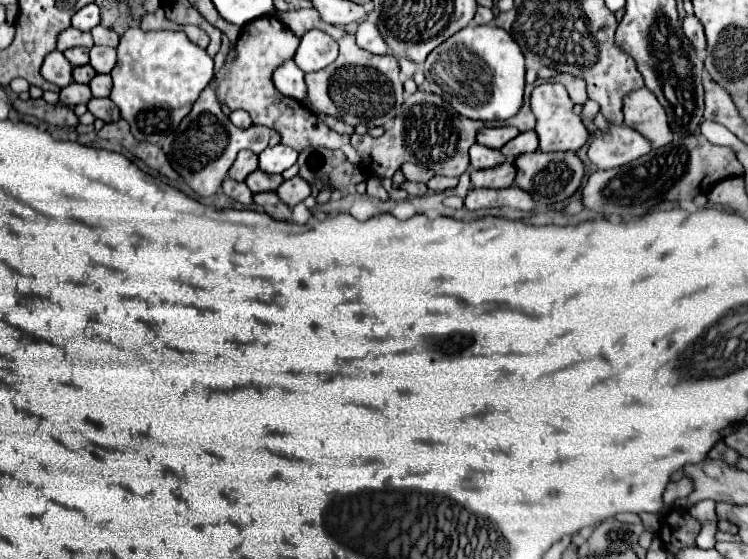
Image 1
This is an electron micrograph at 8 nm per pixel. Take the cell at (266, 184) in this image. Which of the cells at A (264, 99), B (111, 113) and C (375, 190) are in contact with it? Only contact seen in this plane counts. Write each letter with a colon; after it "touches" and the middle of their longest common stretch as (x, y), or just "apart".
A: apart
B: apart
C: apart

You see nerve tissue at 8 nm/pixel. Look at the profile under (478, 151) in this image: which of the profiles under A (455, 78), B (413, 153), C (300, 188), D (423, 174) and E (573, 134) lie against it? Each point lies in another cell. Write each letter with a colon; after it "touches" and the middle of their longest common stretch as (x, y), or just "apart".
A: apart
B: touches (468, 154)
C: apart
D: apart
E: apart

